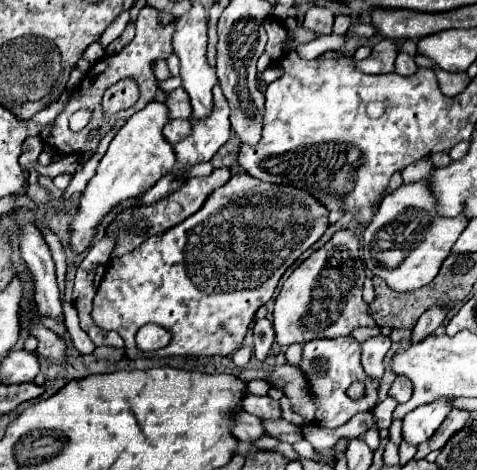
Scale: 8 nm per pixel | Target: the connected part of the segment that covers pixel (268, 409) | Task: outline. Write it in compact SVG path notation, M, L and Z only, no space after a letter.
M248 394L246 400L242 402L242 408L262 420L276 420L276 418L282 418L282 410L280 410L280 404L278 400L270 398L270 396L254 396L254 394Z

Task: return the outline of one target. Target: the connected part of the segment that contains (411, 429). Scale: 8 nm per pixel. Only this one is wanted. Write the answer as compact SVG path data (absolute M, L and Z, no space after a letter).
M438 398L426 406L418 406L416 410L404 416L402 436L410 444L418 446L420 442L428 440L440 428L440 424L446 420L450 410L452 410L450 398Z

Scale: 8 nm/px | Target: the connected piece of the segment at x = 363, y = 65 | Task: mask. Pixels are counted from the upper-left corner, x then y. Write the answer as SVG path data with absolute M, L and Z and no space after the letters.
M380 40L374 48L372 48L372 54L362 60L362 62L356 62L354 66L360 70L360 72L366 72L366 74L384 74L384 72L392 72L394 70L394 56L398 54L398 48L396 48L396 42L394 40Z

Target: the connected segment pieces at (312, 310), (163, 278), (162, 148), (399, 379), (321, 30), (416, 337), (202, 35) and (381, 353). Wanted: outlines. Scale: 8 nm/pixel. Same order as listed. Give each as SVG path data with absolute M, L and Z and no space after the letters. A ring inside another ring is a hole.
M342 228L308 260L298 264L284 282L272 312L278 344L304 344L314 338L346 336L360 326L376 326L368 312L368 304L362 300L364 280L366 264L360 258L360 238L354 230Z
M240 172L240 174L234 174L224 186L220 186L218 190L212 192L210 198L206 198L204 206L192 214L190 218L186 218L184 222L180 222L176 228L170 228L170 232L162 234L162 236L152 236L150 240L146 240L140 248L136 248L130 256L122 256L118 260L112 260L104 278L102 278L102 284L94 296L94 310L92 310L92 320L104 328L104 330L116 330L120 336L122 336L125 342L126 356L129 359L137 359L142 356L214 356L214 354L220 354L220 356L228 356L232 352L236 352L240 346L242 346L242 340L250 328L250 322L256 314L256 310L266 304L274 292L276 292L276 286L278 286L278 280L282 278L282 274L300 258L302 252L306 252L328 228L328 212L326 208L322 208L322 204L318 204L310 194L298 190L298 188L290 188L290 186L276 186L276 184L266 184L266 182L260 182L260 180L254 180L250 174L246 172ZM144 324L160 324L162 328L166 328L170 334L172 334L172 340L168 346L156 350L156 352L141 352L138 350L135 343L135 336L140 326Z
M150 102L146 108L130 116L124 126L118 130L114 140L110 142L106 154L98 162L98 170L94 178L88 182L86 190L80 198L78 214L74 216L70 230L70 244L74 252L82 252L90 240L94 238L94 228L100 224L102 216L120 204L126 198L134 198L148 188L152 188L162 176L166 176L176 166L176 154L174 146L164 138L162 128L170 122L168 106L164 102Z
M396 376L396 380L392 382L392 385L388 391L390 396L394 396L398 403L407 402L412 396L412 384L406 376Z
M310 6L302 26L318 32L318 34L330 34L332 32L332 24L334 24L334 14L324 8L324 6Z
M430 308L430 310L426 310L426 312L420 316L418 324L412 328L410 344L418 344L418 342L422 342L426 336L434 334L434 330L442 324L442 320L446 318L446 314L448 314L448 310L444 310L444 308Z
M194 2L192 10L184 16L178 18L176 32L174 32L174 52L180 58L180 76L182 76L182 88L188 92L190 102L192 102L192 114L196 120L204 120L210 116L212 106L214 106L214 96L212 88L218 82L216 78L216 68L212 68L206 60L206 46L208 46L208 20L206 20L206 10L202 4Z
M374 336L362 342L362 366L368 378L380 380L384 374L384 358L390 350L390 338L388 336Z

